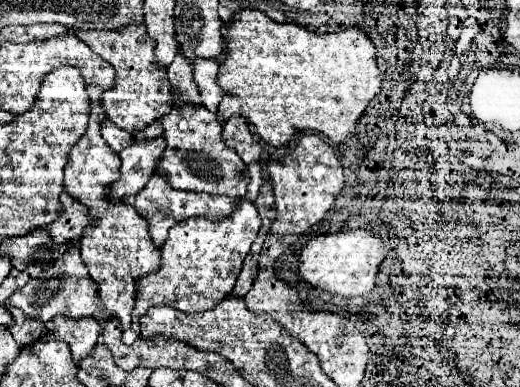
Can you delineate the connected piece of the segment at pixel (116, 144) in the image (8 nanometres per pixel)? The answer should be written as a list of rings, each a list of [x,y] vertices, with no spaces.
[[[109,120],[103,122],[103,130],[101,130],[101,134],[103,134],[103,138],[107,140],[107,144],[111,146],[113,152],[121,152],[123,148],[127,148],[127,146],[131,144],[131,134],[127,134],[125,130],[115,128],[115,124],[109,122]]]

